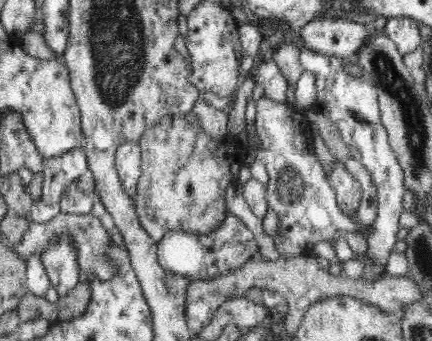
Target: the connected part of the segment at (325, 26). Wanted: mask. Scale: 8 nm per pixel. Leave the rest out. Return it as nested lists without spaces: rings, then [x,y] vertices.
[[[346,18],[316,19],[300,29],[303,47],[340,59],[358,53],[372,35],[372,29]]]

